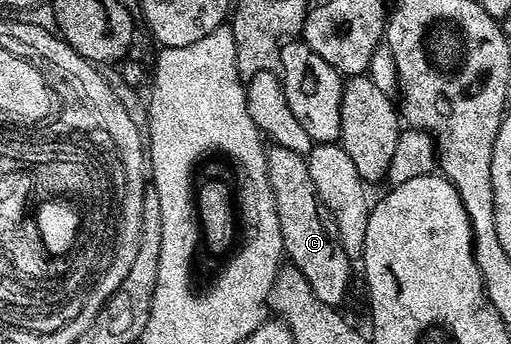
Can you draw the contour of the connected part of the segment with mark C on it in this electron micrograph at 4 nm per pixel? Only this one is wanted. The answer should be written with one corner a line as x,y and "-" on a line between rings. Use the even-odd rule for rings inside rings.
271,145
267,147
267,176
277,205
277,221
281,225
283,250
290,266
297,268
309,281
309,289
317,301
342,308
343,298
351,287
353,259
346,255
338,239
337,225
317,195
313,180
309,177
307,160
292,149

